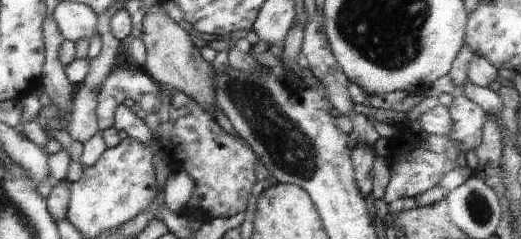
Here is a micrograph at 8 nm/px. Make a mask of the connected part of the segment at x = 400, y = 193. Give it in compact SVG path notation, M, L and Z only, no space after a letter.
M425 147L411 151L407 161L391 164L390 180L387 184L385 201L417 197L434 188L439 179L455 167L455 162L444 153L436 154Z

